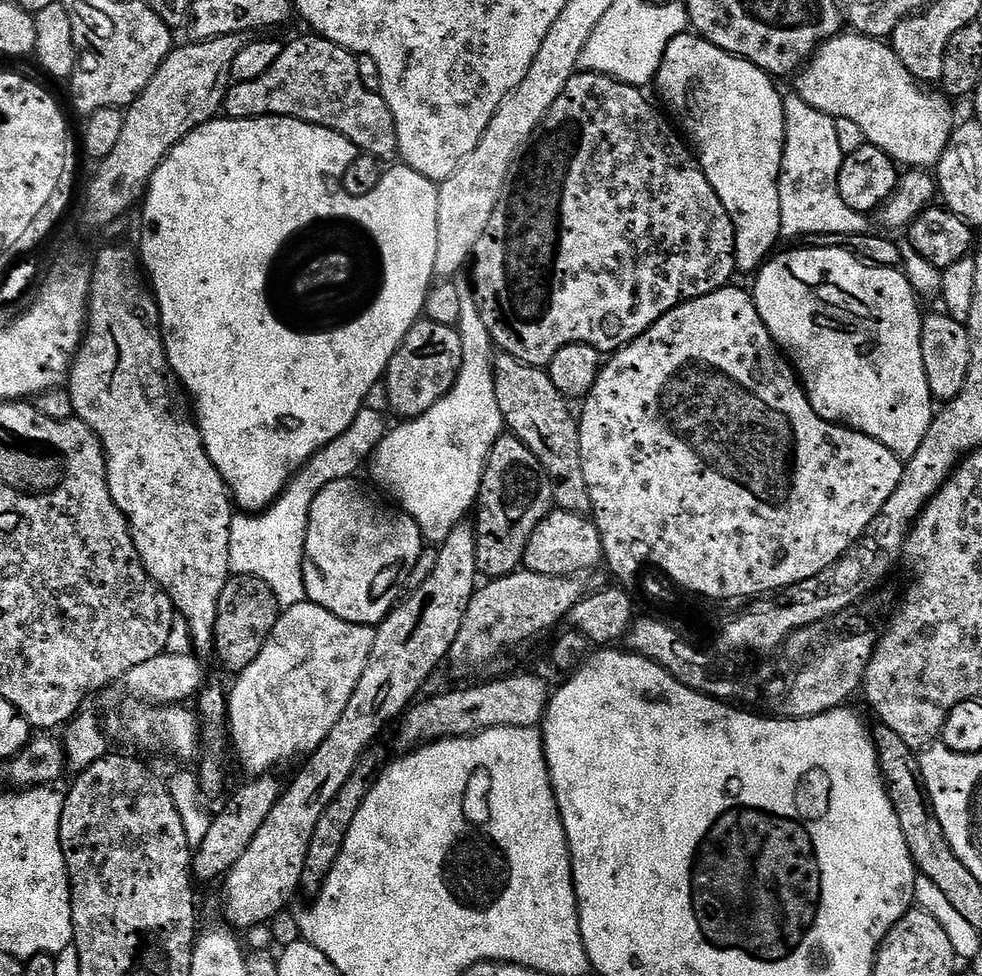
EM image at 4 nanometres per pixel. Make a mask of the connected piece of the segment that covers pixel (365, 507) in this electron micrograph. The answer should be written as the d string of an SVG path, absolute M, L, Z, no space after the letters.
M355 479L330 482L330 486L323 488L318 494L318 498L314 498L314 506L310 510L310 518L308 519L308 537L304 543L303 559L305 561L308 560L308 569L304 572L302 587L306 593L307 599L311 601L311 603L321 604L326 610L338 614L338 618L342 618L346 622L354 622L355 624L379 626L401 599L399 592L400 583L403 585L408 573L414 570L418 558L424 553L426 541L423 534L420 532L420 528L416 524L416 521L413 520L407 512L403 510L391 512L390 509L383 508L378 501L371 500L356 483L357 481Z

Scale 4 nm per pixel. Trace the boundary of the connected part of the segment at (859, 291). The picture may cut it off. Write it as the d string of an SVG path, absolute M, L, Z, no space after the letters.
M792 248L789 252L777 251L755 273L756 288L754 287L754 299L756 309L766 326L770 330L772 341L776 347L784 353L790 361L799 381L804 385L804 393L808 396L810 406L814 406L814 414L818 418L828 420L832 424L843 424L845 428L854 428L858 432L865 432L870 438L882 442L901 461L908 461L922 446L922 438L926 438L926 430L930 430L934 415L934 397L930 390L930 382L926 382L926 366L922 362L922 311L920 312L921 301L918 299L916 291L910 286L907 276L900 268L878 268L874 264L866 264L841 248Z

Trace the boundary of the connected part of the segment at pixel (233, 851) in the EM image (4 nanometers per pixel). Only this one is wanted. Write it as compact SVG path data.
M256 778L251 782L253 784L244 784L232 796L232 801L212 816L212 825L210 830L206 830L206 838L202 838L198 851L194 856L194 876L199 880L216 880L228 875L228 871L246 854L246 846L254 842L254 834L262 830L262 822L274 810L274 806L280 800L282 791L279 785L272 778Z

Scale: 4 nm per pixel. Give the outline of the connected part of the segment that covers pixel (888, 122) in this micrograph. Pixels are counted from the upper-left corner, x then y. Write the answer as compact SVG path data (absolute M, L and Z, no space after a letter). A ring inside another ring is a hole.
M833 35L829 44L819 45L816 55L808 61L806 69L795 81L795 91L803 100L810 102L810 106L822 110L822 114L833 118L850 118L850 122L856 123L862 130L865 141L881 148L897 165L907 166L912 170L935 169L942 154L952 143L958 123L958 117L952 113L953 101L944 94L940 94L940 97L931 96L924 89L927 87L912 76L906 66L902 66L891 43L875 36L844 35Z

